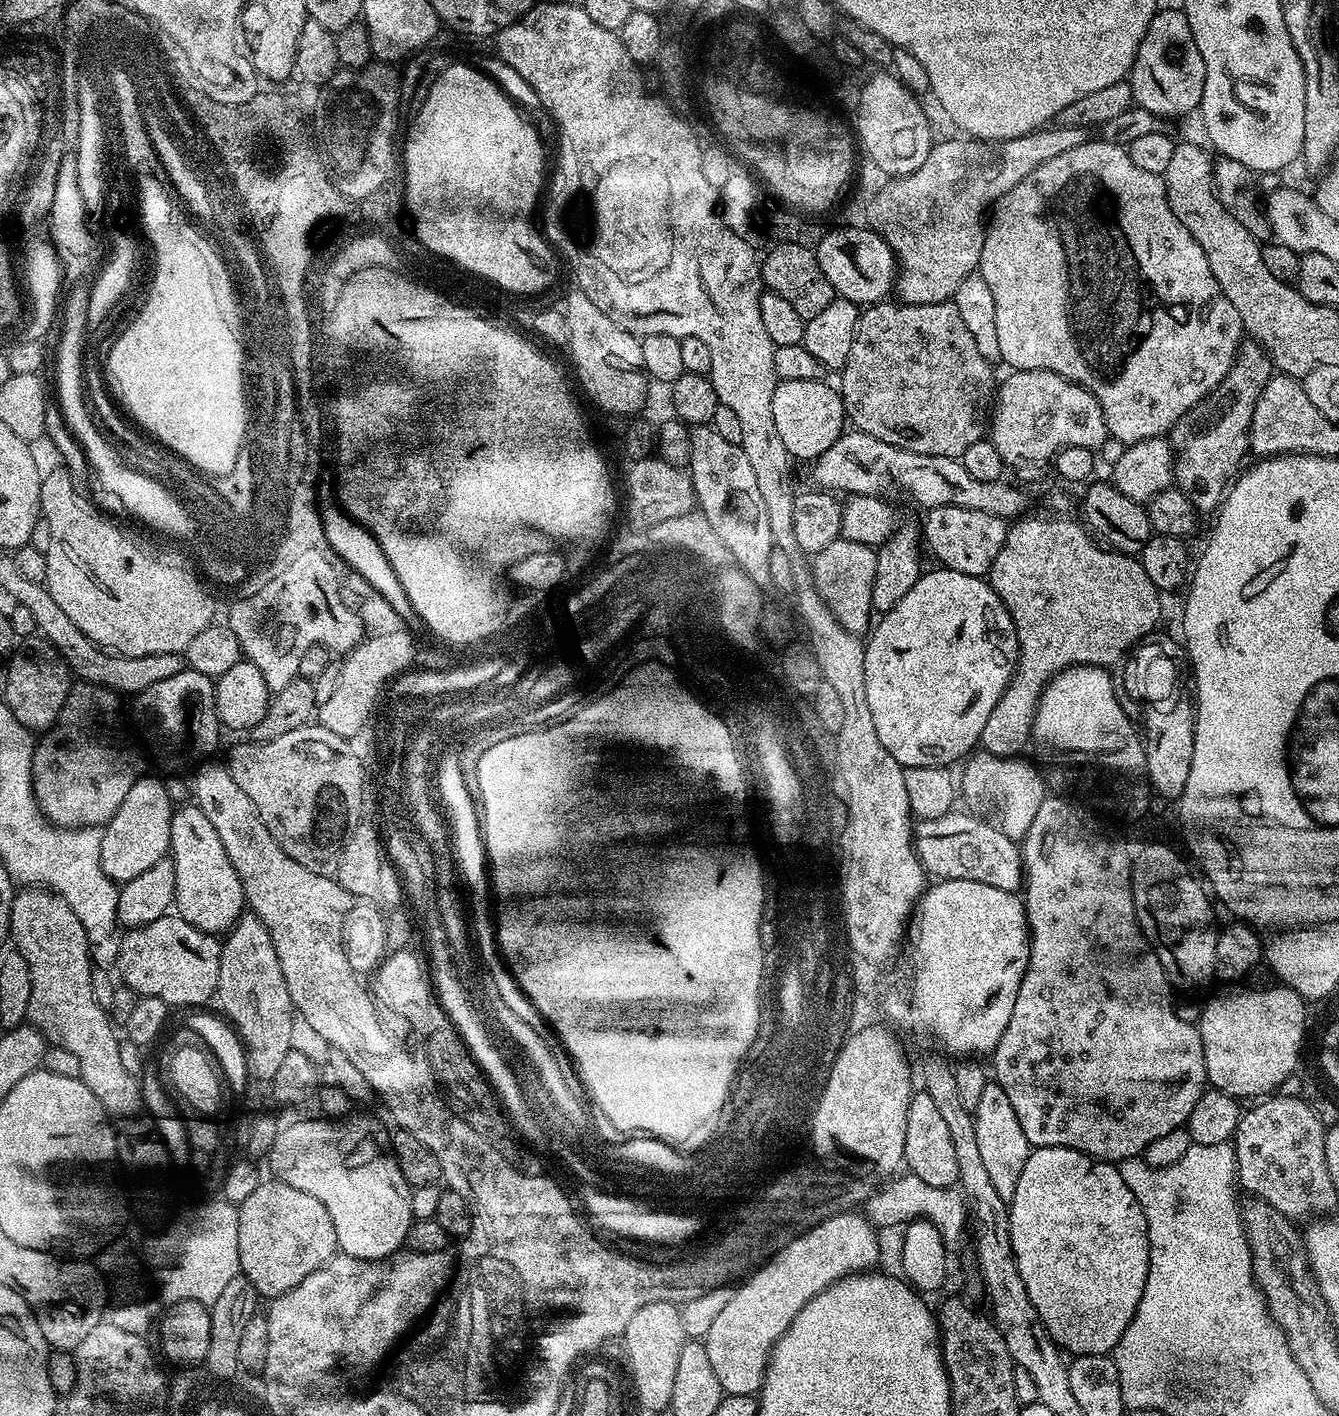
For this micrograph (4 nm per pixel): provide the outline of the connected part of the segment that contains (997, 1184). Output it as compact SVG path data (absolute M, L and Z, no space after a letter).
M989 1082L983 1087L972 1121L974 1134L978 1134L978 1150L982 1163L990 1174L990 1182L998 1190L999 1196L1010 1202L1014 1198L1014 1190L1018 1190L1018 1178L1026 1167L1030 1145L1018 1122L1018 1114L1014 1114L1014 1105L1010 1103L1006 1090L1002 1090L1000 1084Z

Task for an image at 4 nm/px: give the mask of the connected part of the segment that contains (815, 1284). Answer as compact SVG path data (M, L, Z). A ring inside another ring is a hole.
M841 1210L835 1216L828 1216L818 1224L812 1225L805 1231L801 1231L789 1240L779 1251L773 1251L769 1264L764 1264L737 1292L733 1291L728 1297L726 1306L718 1313L718 1318L714 1318L714 1322L710 1322L710 1330L702 1338L702 1343L706 1346L706 1355L710 1357L710 1363L714 1374L718 1377L718 1382L722 1386L722 1390L729 1396L756 1396L760 1391L760 1387L764 1385L764 1372L768 1369L768 1360L772 1357L772 1348L778 1342L778 1338L782 1338L782 1334L786 1334L786 1330L790 1326L790 1322L794 1322L794 1318L798 1318L798 1314L806 1306L806 1302L810 1302L822 1290L826 1290L832 1284L836 1284L843 1280L845 1276L863 1273L865 1270L872 1270L876 1263L880 1260L880 1240L877 1229L872 1227L872 1223L866 1219L859 1211Z

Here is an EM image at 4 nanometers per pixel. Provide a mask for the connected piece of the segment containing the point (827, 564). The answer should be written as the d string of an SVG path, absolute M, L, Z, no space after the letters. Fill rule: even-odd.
M840 537L813 555L812 583L821 600L847 632L863 635L871 625L873 578L877 572L875 549L868 544ZM865 630L865 632L863 632Z

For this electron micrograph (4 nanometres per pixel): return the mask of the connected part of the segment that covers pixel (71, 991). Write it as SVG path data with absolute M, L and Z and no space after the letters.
M36 886L17 891L14 906L10 910L10 940L30 970L27 1023L38 1029L51 1047L70 1050L70 1054L78 1057L79 1080L88 1087L90 1094L94 1094L94 1098L98 1098L109 1117L132 1116L136 1111L141 1111L139 1079L122 1067L121 1037L116 1037L117 1029L107 1011L98 1006L98 1001L94 998L93 987L90 986L94 962L88 958L90 941L86 930L82 930L82 922L78 922L78 917L74 915L74 910L70 910L68 903L55 892L41 890Z

